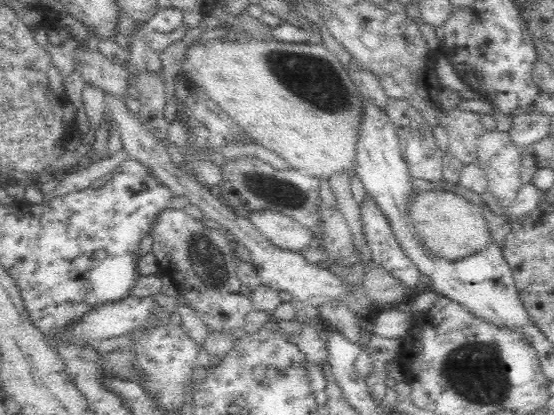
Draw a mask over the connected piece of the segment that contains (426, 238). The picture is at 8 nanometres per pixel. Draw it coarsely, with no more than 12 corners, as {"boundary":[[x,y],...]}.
{"boundary":[[446,190],[411,195],[408,217],[433,255],[489,245],[477,204]]}

